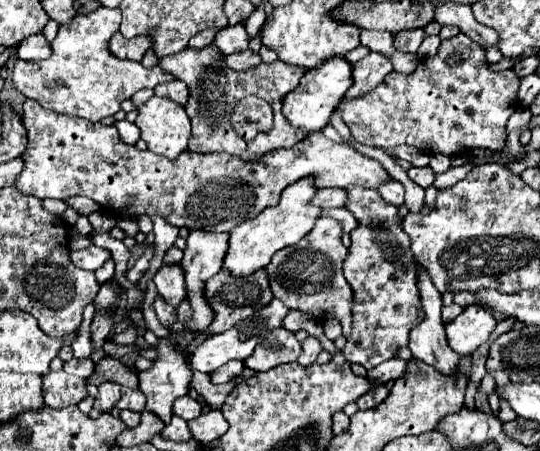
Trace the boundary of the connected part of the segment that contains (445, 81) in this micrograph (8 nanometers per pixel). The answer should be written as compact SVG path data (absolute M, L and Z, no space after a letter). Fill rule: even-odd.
M458 33L442 41L438 53L424 59L414 73L402 75L392 71L370 95L352 101L344 99L338 111L350 127L352 137L370 147L394 147L404 143L428 155L460 155L476 147L500 151L506 143L506 121L520 109L518 87L520 79L514 71L492 71L486 61L486 51ZM452 53L462 55L458 67L444 63Z

